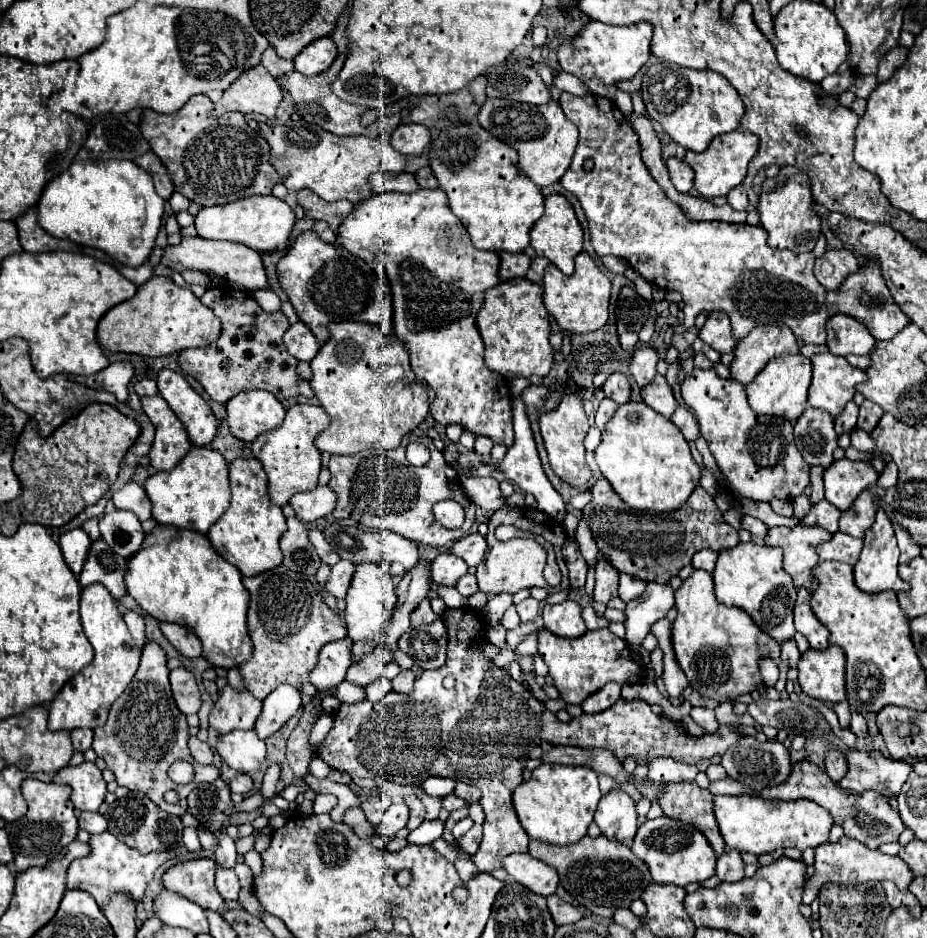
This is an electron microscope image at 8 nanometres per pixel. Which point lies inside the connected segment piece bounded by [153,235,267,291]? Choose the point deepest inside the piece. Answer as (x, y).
(232, 261)

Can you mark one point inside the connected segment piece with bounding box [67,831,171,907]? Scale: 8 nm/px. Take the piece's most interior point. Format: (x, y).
(112, 866)

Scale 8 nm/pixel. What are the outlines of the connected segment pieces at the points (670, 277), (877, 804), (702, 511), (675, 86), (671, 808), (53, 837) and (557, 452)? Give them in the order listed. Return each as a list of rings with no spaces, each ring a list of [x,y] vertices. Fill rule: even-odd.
[[[563,91],[559,97],[559,105],[563,107],[567,119],[571,119],[579,127],[579,145],[575,149],[571,167],[561,179],[561,185],[579,199],[589,223],[591,245],[595,253],[599,257],[615,255],[619,259],[625,259],[635,269],[635,273],[639,273],[649,283],[665,291],[681,293],[685,313],[683,325],[687,329],[693,327],[699,313],[723,311],[731,319],[735,339],[743,339],[753,327],[767,325],[771,321],[787,325],[803,343],[825,345],[825,323],[837,313],[845,313],[861,321],[877,341],[895,337],[895,333],[909,323],[909,317],[893,301],[875,263],[865,265],[855,275],[849,275],[841,291],[827,291],[813,275],[813,253],[799,255],[793,251],[775,251],[767,247],[767,231],[763,231],[763,227],[725,221],[691,221],[651,177],[641,159],[639,137],[613,101],[593,93],[577,97]],[[585,157],[591,157],[595,161],[595,169],[589,173],[583,171]]]
[[[809,761],[797,763],[793,767],[787,783],[783,783],[779,787],[765,789],[761,793],[751,791],[751,789],[743,787],[741,783],[737,783],[735,779],[729,779],[729,777],[723,779],[723,781],[713,781],[709,785],[709,791],[713,795],[761,795],[761,797],[771,797],[771,799],[811,799],[831,813],[835,825],[841,825],[845,829],[847,837],[857,839],[859,843],[863,843],[869,849],[877,849],[883,843],[897,841],[899,835],[905,829],[901,817],[891,809],[891,805],[887,803],[883,793],[865,791],[865,793],[857,795],[857,793],[851,793],[851,791],[843,791],[835,781],[829,779],[829,775],[823,769],[819,769],[817,765],[813,765]]]
[[[701,485],[695,487],[689,501],[677,511],[627,511],[627,507],[623,507],[623,511],[607,511],[607,515],[603,515],[603,523],[595,527],[593,539],[599,555],[605,555],[607,561],[619,569],[619,573],[629,573],[643,581],[657,583],[669,583],[681,567],[691,563],[693,553],[701,549],[723,551],[739,543],[737,531],[723,521],[715,499],[707,495]]]
[[[673,63],[649,65],[643,77],[641,97],[649,117],[659,121],[675,143],[697,153],[705,151],[713,137],[735,131],[745,113],[739,93],[727,83],[727,79],[723,79],[723,75],[715,71],[695,71]]]
[[[695,781],[667,783],[667,787],[659,793],[657,803],[661,805],[665,817],[691,823],[695,829],[699,829],[707,837],[715,855],[717,857],[723,855],[725,843],[715,823],[713,795],[707,789],[697,787]]]
[[[25,779],[21,785],[23,797],[27,801],[27,813],[23,819],[9,823],[9,843],[13,849],[13,863],[15,871],[27,871],[29,867],[41,867],[49,863],[51,859],[57,859],[61,851],[77,839],[77,811],[69,799],[71,789],[67,785],[55,785],[55,783],[43,783],[37,779]]]
[[[565,395],[557,409],[553,409],[547,415],[539,417],[541,425],[541,435],[549,453],[549,463],[551,469],[569,485],[573,487],[587,487],[591,483],[591,469],[585,461],[585,435],[589,431],[589,421],[583,411],[583,401],[575,395]]]

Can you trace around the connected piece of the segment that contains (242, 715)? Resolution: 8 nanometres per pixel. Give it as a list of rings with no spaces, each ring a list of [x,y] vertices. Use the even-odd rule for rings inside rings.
[[[225,685],[219,699],[209,715],[209,725],[217,733],[227,733],[233,729],[253,729],[263,703],[255,699],[247,689],[233,689]]]

